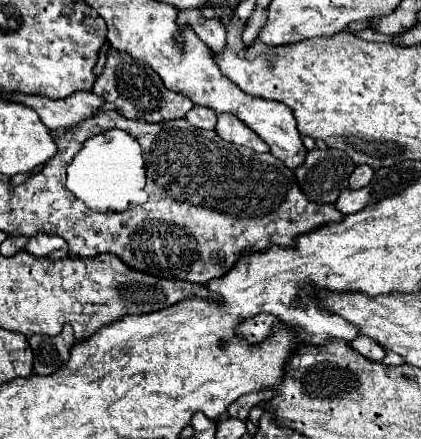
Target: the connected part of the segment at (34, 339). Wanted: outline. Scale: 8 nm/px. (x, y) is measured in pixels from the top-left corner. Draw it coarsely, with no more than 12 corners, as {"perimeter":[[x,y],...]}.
{"perimeter":[[70,325],[56,337],[32,335],[34,373],[66,365],[76,339]]}

